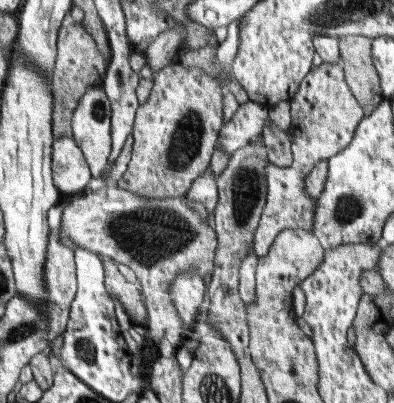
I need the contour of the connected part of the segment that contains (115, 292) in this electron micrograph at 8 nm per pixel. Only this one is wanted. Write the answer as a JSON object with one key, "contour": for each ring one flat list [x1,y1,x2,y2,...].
{"contour":[[103,258,103,263,106,263,106,288,111,292,111,298,119,302,132,324,146,325,150,319,150,311,145,305,145,295,141,291,139,281,129,283,126,276,119,271,119,263,116,260]]}

